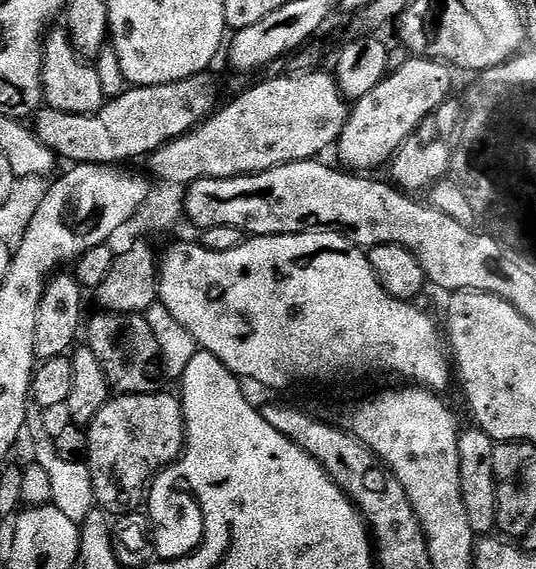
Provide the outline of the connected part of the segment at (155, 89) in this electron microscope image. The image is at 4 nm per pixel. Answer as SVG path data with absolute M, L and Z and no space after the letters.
M207 72L167 86L130 86L94 114L60 112L43 105L33 115L32 129L40 144L66 164L117 167L130 164L133 158L145 159L164 144L189 134L219 109L221 98L221 80L214 72Z

